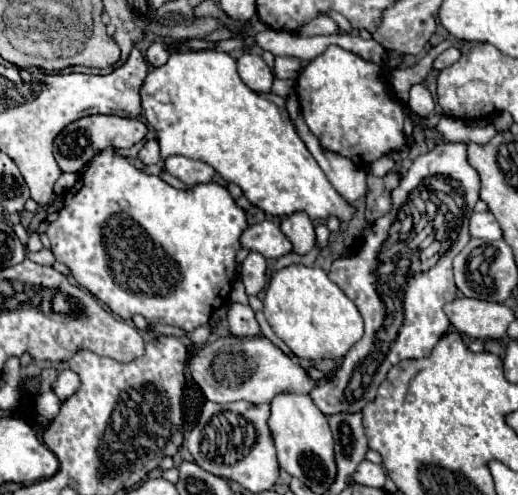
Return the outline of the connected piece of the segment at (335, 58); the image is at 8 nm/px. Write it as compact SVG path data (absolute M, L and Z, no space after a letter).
M329 46L307 64L297 78L301 114L319 144L339 156L351 158L357 168L369 168L381 156L401 148L407 138L403 132L405 112L389 94L387 74L379 64L341 48Z

